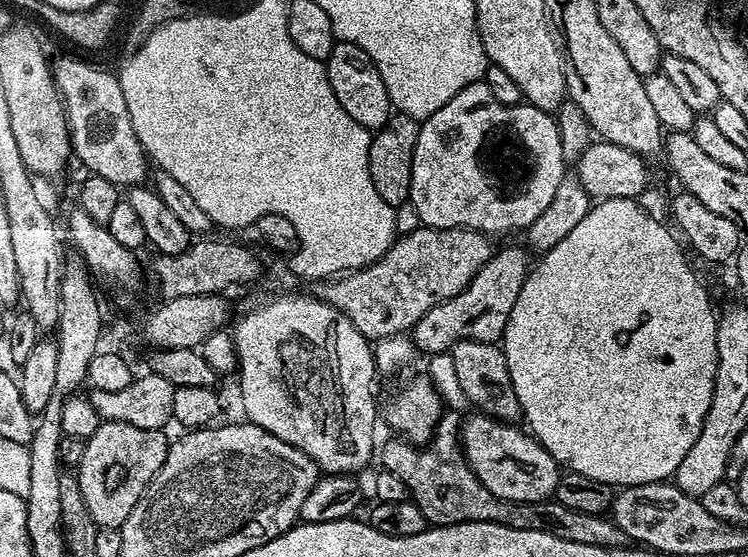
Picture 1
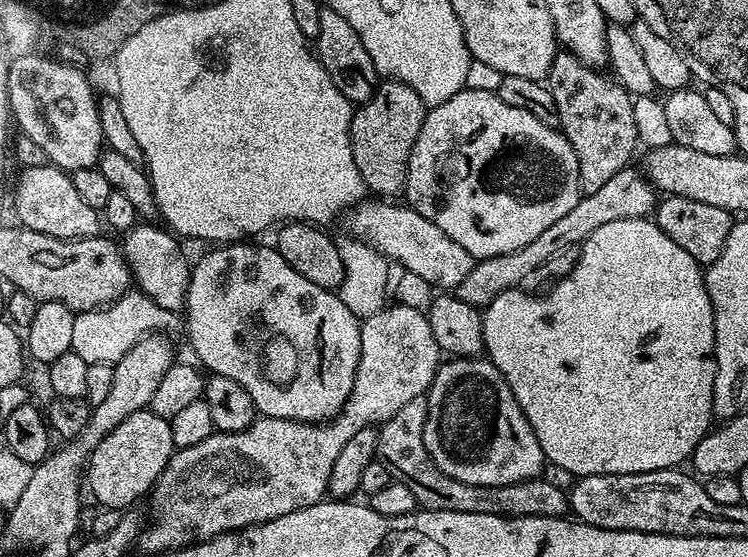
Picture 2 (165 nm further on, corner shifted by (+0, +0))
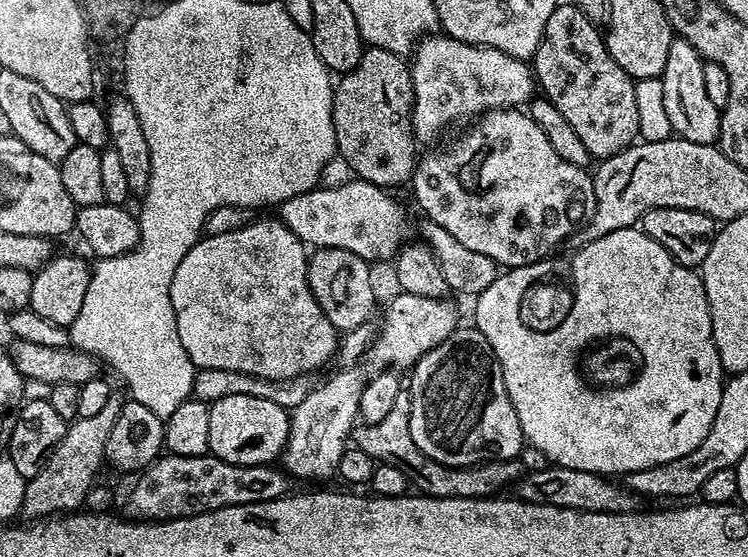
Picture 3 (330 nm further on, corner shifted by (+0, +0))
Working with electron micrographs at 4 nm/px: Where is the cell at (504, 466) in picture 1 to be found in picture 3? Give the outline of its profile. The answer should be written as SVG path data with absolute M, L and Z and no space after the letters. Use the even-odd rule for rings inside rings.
M474 326L457 327L441 344L434 346L427 354L416 363L411 369L412 385L410 391L412 394L412 409L410 410L410 435L414 437L414 442L418 445L418 450L434 462L442 462L451 468L473 468L476 464L489 464L492 460L514 460L519 457L520 452L526 447L526 441L522 434L522 426L518 422L518 414L514 414L514 406L510 402L510 394L506 394L506 382L502 378L502 369L500 363L496 361L496 355L492 353L490 342L486 342L486 334L482 334Z

